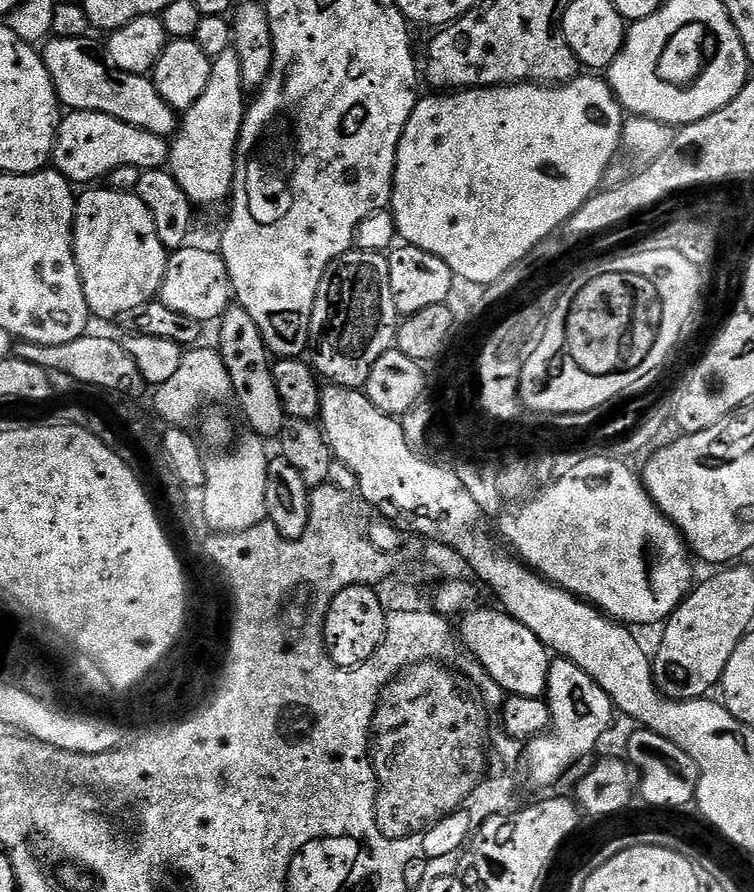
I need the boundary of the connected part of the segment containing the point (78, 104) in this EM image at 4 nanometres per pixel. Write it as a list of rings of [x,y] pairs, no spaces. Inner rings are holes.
[[[52,36],[44,40],[42,55],[44,65],[50,74],[50,78],[56,87],[56,96],[65,109],[74,112],[97,112],[98,114],[110,114],[110,118],[118,118],[118,122],[126,122],[135,128],[146,130],[155,136],[171,137],[178,127],[178,113],[171,108],[158,94],[155,83],[148,76],[138,74],[126,74],[118,70],[118,66],[108,63],[107,55],[100,52],[91,44],[91,39],[85,38],[58,38]]]

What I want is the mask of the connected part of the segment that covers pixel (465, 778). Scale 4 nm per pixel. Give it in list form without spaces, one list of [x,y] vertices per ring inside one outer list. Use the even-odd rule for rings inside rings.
[[[416,668],[416,672],[408,672],[408,676],[400,676],[392,688],[388,688],[388,696],[384,696],[384,708],[380,708],[380,716],[376,716],[376,740],[372,740],[372,752],[376,752],[376,768],[380,768],[380,828],[388,832],[388,836],[404,836],[404,832],[416,832],[416,828],[424,828],[424,824],[432,824],[432,820],[440,820],[444,812],[452,812],[468,792],[472,792],[472,784],[480,780],[480,768],[484,768],[484,756],[480,756],[480,740],[484,740],[484,732],[480,732],[480,716],[476,716],[476,708],[456,692],[456,684],[452,684],[452,676],[444,676],[440,668]]]

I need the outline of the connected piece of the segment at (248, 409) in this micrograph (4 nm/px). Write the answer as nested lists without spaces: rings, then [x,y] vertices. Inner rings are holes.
[[[239,306],[229,307],[218,321],[220,327],[220,344],[218,351],[222,362],[226,362],[226,370],[230,370],[230,382],[234,393],[234,401],[240,407],[244,420],[251,431],[261,438],[279,437],[284,429],[284,407],[282,398],[278,398],[278,386],[274,386],[272,373],[273,357],[270,355],[266,342],[258,334],[258,326],[246,310]]]

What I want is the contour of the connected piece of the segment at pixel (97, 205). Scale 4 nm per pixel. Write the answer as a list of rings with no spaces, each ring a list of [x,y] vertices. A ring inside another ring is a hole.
[[[107,186],[81,191],[76,202],[72,245],[88,311],[93,317],[123,318],[130,310],[143,308],[157,299],[170,253],[162,246],[158,230],[154,230],[150,210],[146,210],[135,192],[115,192]]]

